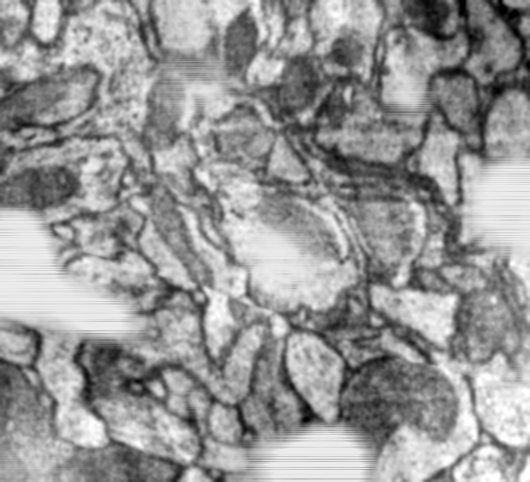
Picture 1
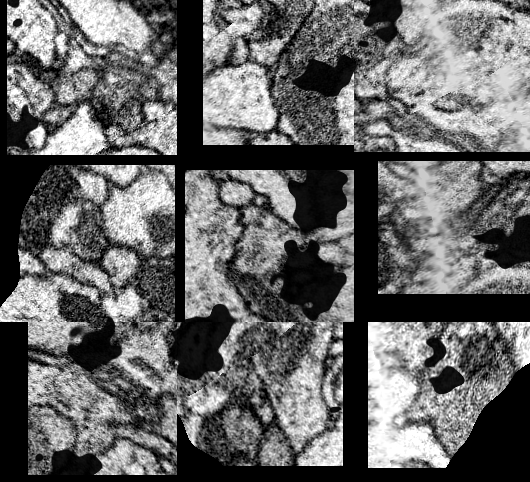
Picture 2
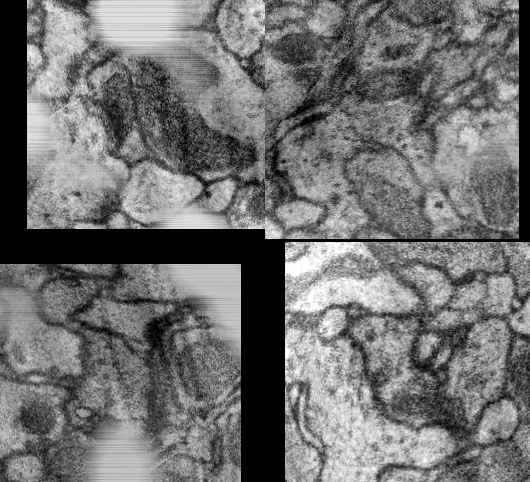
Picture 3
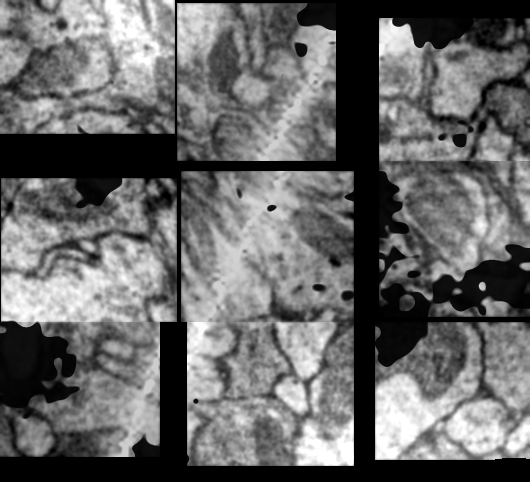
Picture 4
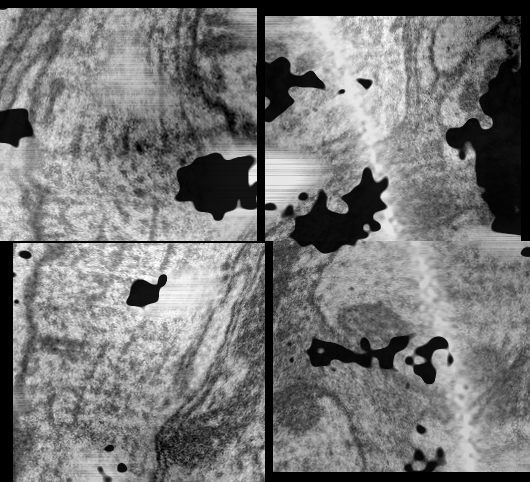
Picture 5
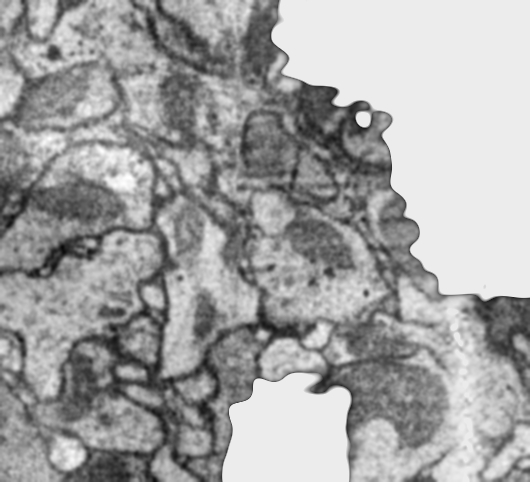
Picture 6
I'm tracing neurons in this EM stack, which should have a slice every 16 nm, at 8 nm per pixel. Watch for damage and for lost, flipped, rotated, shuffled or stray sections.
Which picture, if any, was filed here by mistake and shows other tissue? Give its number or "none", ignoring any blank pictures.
5

